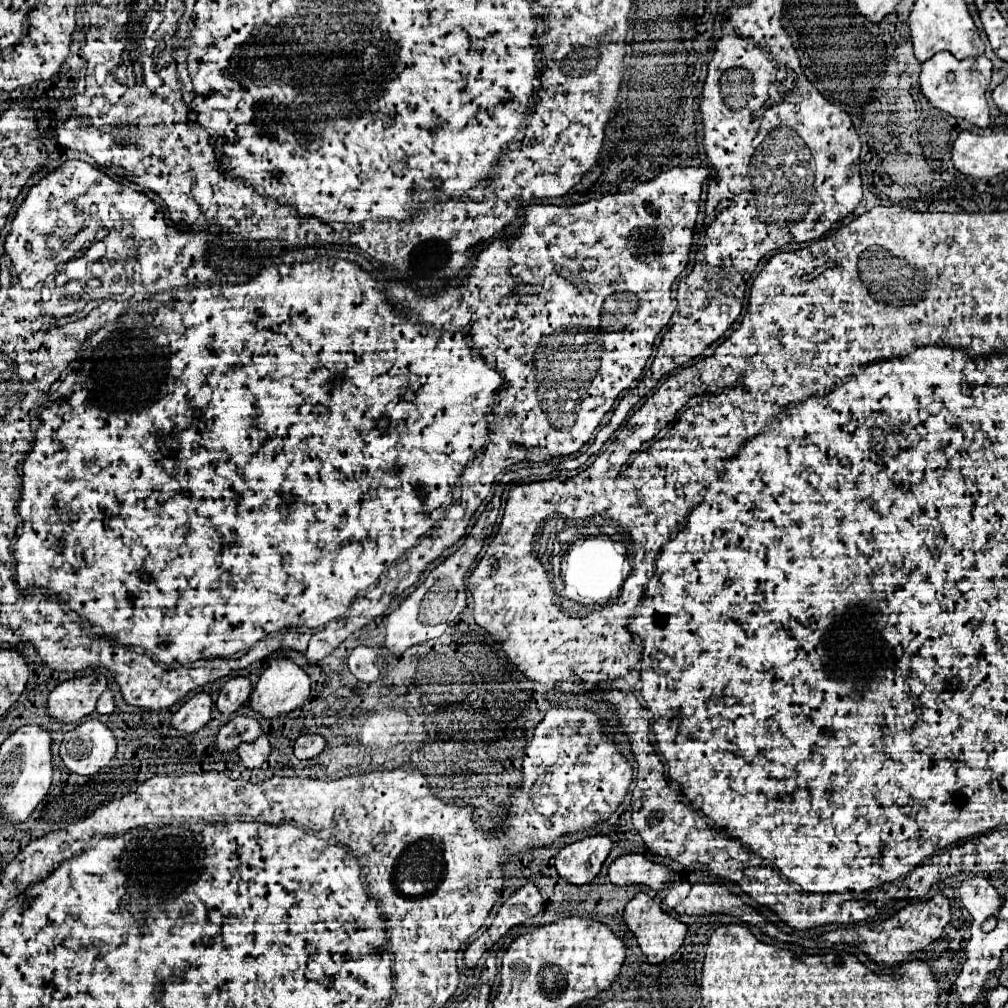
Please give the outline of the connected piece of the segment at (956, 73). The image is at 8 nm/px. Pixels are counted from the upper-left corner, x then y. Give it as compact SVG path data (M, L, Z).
M937 53L929 61L921 65L919 75L919 87L921 93L929 99L929 103L935 109L941 109L949 113L951 117L965 119L975 127L985 129L989 125L989 107L985 99L985 91L991 81L991 61L981 57L967 57L967 59L955 59L951 53Z

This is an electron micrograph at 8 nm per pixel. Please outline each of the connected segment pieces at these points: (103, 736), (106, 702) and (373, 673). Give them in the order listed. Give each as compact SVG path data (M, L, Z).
M87 719L61 741L61 761L77 775L93 775L115 757L117 741L101 721Z
M103 691L101 693L101 697L99 697L99 701L97 701L97 713L101 713L101 715L109 715L109 713L113 713L115 711L115 705L113 705L113 691Z
M363 645L353 649L349 659L347 659L349 671L359 681L363 681L365 685L371 685L371 683L375 683L379 679L379 665L377 663L379 663L377 661L377 649L363 647Z

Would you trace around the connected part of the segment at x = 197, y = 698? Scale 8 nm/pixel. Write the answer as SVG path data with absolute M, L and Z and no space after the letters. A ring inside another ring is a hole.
M197 693L191 699L187 699L179 711L173 715L171 725L173 729L181 731L183 735L193 735L201 727L207 725L211 719L211 697L207 693Z

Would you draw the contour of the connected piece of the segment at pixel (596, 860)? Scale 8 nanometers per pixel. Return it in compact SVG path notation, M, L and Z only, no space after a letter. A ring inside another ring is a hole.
M591 835L583 841L567 845L555 859L555 869L561 879L571 885L585 885L601 871L603 861L611 851L611 839L607 835Z

